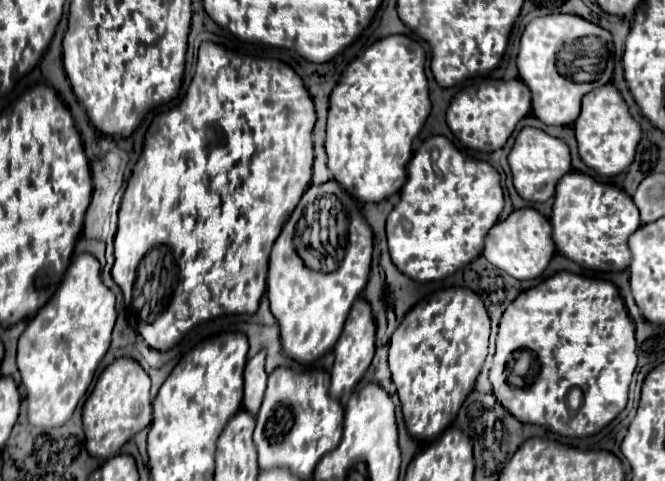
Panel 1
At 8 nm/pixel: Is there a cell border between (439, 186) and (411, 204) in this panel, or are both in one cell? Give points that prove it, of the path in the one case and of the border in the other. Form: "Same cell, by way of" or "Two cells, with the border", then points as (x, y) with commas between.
Same cell, by way of (430, 199)

